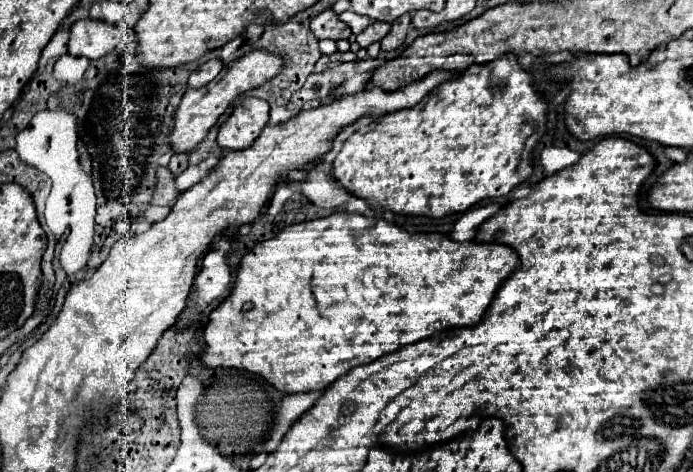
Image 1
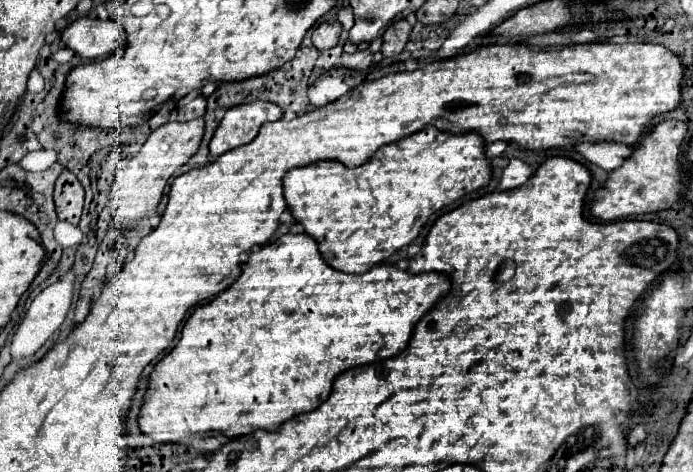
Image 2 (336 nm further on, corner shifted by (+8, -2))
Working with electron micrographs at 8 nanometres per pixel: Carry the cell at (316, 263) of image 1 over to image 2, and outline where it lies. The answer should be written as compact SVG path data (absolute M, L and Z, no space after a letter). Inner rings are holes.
M284 234L278 240L264 244L258 252L252 252L246 262L242 262L242 274L240 278L226 288L222 294L218 294L212 302L196 306L190 318L186 320L178 344L156 364L154 372L150 374L150 388L146 392L144 406L140 410L140 430L148 434L152 440L164 444L164 442L178 442L190 434L202 434L202 432L214 432L222 434L228 438L238 438L244 434L250 434L252 430L264 428L264 430L276 430L284 420L300 414L300 412L310 412L318 408L330 394L330 386L338 374L342 374L348 368L364 366L364 364L374 364L388 360L402 352L406 344L410 342L412 330L418 324L418 320L434 306L438 304L440 298L448 296L452 288L452 282L448 276L438 274L438 272L422 272L422 274L412 274L408 270L400 270L390 264L376 264L364 274L346 274L338 272L332 266L328 266L322 260L318 242L308 236L308 234Z

